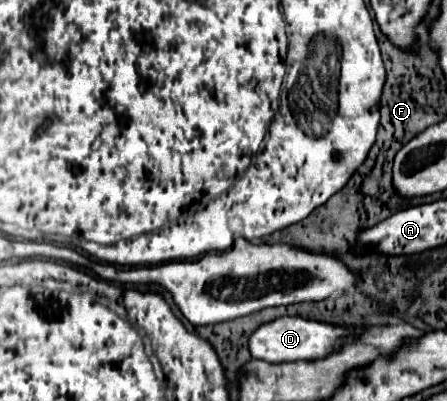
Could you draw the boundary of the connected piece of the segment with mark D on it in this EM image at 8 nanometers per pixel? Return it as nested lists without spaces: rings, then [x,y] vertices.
[[[281,316],[277,320],[271,320],[269,324],[261,324],[253,336],[249,336],[249,352],[253,358],[277,364],[277,362],[289,362],[289,360],[317,360],[327,356],[333,348],[337,348],[339,340],[347,334],[351,334],[353,328],[339,328],[325,322],[305,320],[299,316]]]

